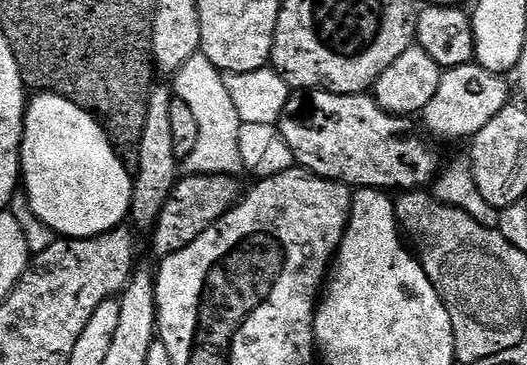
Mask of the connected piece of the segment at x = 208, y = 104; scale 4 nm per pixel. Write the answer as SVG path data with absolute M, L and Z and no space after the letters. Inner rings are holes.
M197 54L185 62L178 72L174 73L173 92L189 111L195 116L198 127L197 147L185 162L188 173L200 176L226 176L235 174L241 168L241 154L237 150L237 134L243 121L237 114L237 106L233 106L233 98L229 98L229 90L225 90L224 73L209 62L202 54Z

